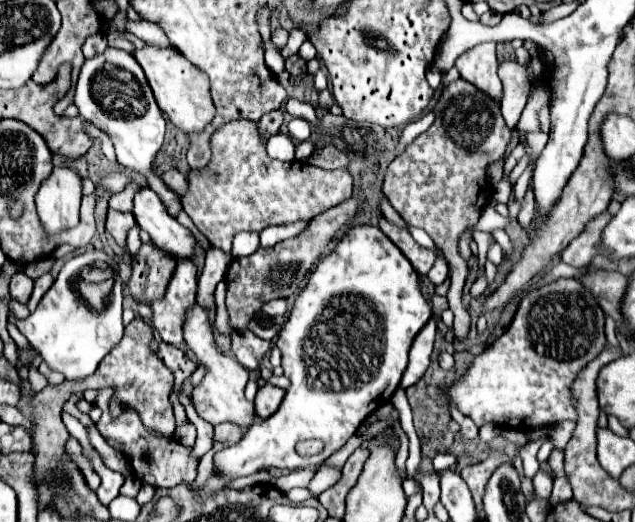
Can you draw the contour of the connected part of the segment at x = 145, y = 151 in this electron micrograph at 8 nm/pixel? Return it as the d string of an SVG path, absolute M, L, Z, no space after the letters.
M108 47L104 53L86 59L74 89L74 105L78 107L82 119L92 121L112 139L112 145L116 149L116 161L126 169L144 175L150 189L154 189L160 195L162 203L168 207L168 213L176 217L178 211L182 209L180 197L172 193L162 183L162 179L154 175L152 169L154 157L164 141L164 131L166 131L164 113L158 109L152 89L134 55L122 49Z

